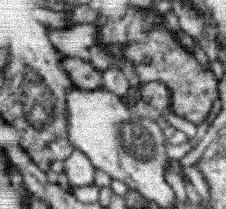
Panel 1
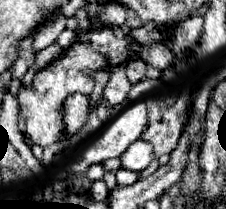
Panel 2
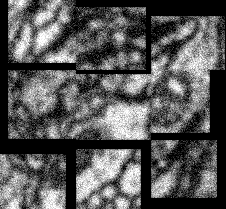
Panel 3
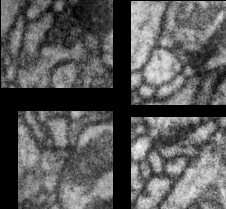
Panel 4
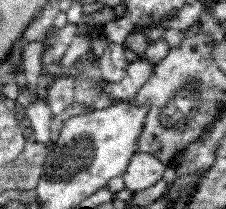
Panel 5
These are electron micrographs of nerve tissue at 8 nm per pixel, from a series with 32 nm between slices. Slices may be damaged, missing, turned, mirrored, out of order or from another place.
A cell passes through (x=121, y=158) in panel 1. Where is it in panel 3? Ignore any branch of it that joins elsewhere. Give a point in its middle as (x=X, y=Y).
(x=81, y=159)

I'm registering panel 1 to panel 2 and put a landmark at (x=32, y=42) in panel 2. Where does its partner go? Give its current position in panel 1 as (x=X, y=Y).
(x=202, y=26)

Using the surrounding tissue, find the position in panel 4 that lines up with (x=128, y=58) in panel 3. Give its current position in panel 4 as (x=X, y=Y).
(x=151, y=169)

